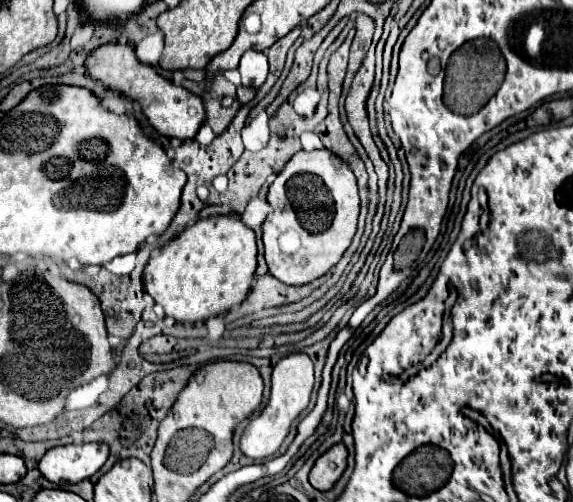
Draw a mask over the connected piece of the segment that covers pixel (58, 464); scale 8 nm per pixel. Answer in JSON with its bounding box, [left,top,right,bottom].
[38,443,108,483]

